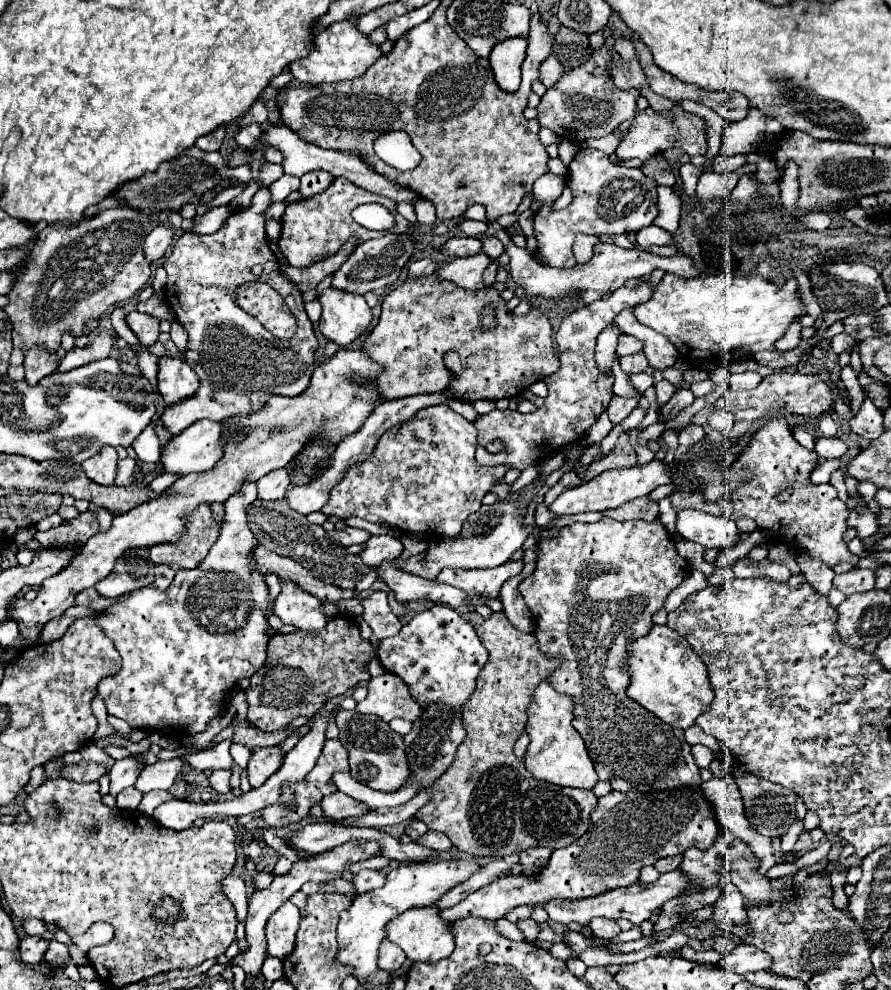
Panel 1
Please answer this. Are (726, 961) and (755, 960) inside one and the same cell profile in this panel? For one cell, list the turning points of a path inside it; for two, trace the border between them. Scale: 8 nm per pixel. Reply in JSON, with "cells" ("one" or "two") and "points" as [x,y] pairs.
{"cells":"one","points":[[741,958]]}

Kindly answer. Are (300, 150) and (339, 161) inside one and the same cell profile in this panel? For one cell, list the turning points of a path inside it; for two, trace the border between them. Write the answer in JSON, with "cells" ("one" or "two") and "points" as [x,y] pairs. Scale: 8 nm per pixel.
{"cells":"one","points":[[318,159]]}

